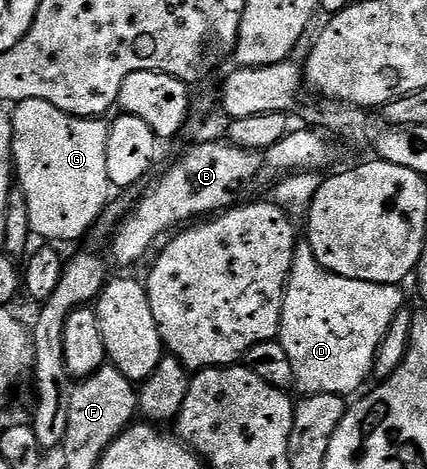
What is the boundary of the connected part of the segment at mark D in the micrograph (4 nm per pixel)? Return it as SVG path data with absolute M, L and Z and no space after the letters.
M298 241L297 249L293 251L289 282L285 285L279 341L283 352L287 352L287 357L291 359L291 368L295 368L295 386L298 391L302 390L302 395L356 395L356 390L365 381L370 381L379 344L383 336L387 336L391 320L395 320L397 313L406 305L405 294L401 289L400 285L388 286L339 276L319 264L308 241Z

